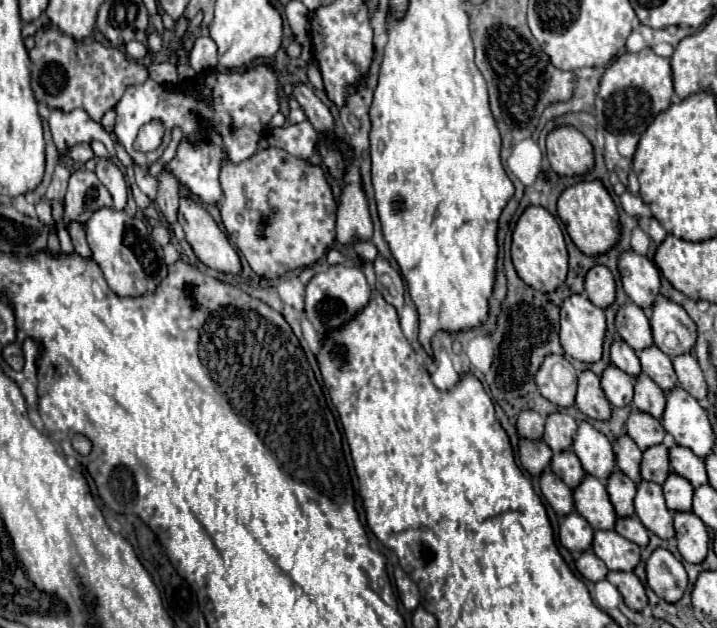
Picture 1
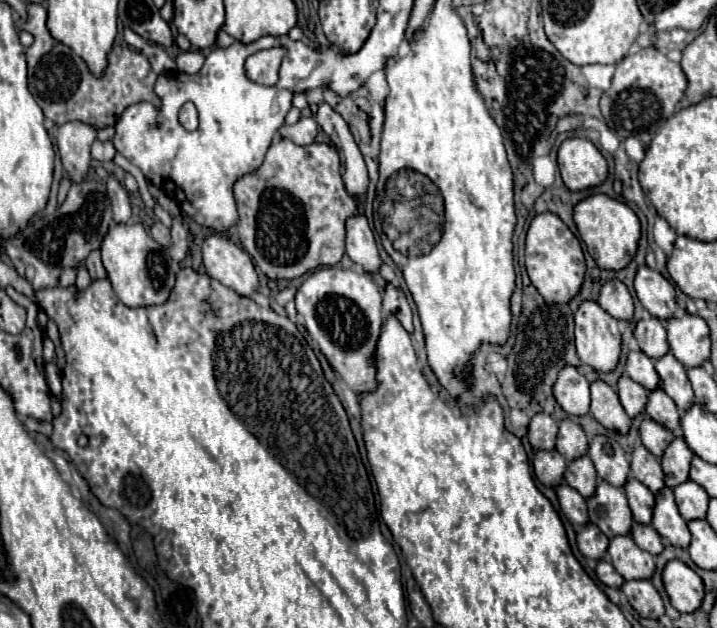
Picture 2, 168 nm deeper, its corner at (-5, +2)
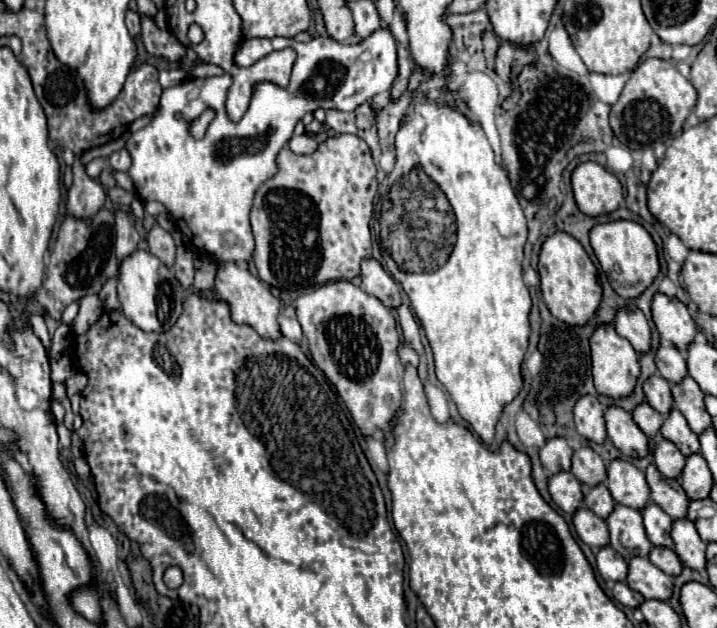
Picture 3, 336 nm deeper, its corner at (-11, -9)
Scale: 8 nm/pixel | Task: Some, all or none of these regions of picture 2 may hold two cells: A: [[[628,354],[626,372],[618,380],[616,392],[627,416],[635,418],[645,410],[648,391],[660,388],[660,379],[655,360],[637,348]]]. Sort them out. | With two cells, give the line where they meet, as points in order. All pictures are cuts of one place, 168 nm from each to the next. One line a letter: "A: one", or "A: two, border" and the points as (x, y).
A: two, border (624, 373), (636, 381), (648, 390)

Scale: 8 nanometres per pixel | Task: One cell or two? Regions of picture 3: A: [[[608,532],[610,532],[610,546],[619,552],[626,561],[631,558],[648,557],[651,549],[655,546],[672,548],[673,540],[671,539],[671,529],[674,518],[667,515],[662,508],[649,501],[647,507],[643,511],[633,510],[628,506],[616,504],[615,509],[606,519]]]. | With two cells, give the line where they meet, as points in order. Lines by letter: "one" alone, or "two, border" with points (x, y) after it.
A: two, border (641, 511), (646, 536), (653, 546)

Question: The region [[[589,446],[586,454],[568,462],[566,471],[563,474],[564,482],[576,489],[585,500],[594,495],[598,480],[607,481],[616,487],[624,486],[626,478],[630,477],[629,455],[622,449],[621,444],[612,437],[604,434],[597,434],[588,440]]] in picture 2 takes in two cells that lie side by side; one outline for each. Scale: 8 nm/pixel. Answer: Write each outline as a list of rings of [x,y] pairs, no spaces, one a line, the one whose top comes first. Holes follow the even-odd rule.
[[[597,434],[588,440],[586,454],[593,461],[598,478],[616,487],[624,486],[630,477],[629,455],[612,437]]]
[[[584,454],[568,462],[566,471],[563,474],[563,480],[567,482],[567,485],[576,489],[586,500],[594,495],[599,478],[593,461],[590,461],[590,457]]]

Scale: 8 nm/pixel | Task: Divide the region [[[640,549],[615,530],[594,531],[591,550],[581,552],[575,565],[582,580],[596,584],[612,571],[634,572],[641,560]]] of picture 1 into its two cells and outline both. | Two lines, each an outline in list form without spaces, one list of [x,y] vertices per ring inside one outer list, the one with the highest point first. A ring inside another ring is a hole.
[[[615,530],[594,531],[591,551],[604,561],[609,572],[634,572],[641,560],[640,549]]]
[[[591,550],[581,552],[576,557],[575,565],[581,574],[582,580],[586,582],[591,581],[594,584],[606,579],[609,573],[609,569],[604,561],[601,561]]]

